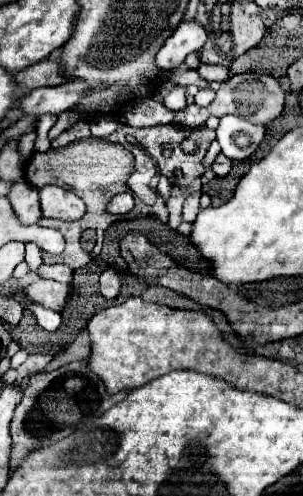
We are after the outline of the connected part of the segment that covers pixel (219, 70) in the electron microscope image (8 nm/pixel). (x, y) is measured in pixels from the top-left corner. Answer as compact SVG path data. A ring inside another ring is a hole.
M202 63L196 71L206 81L226 81L228 79L228 69L220 67L220 65L206 65L206 63Z

